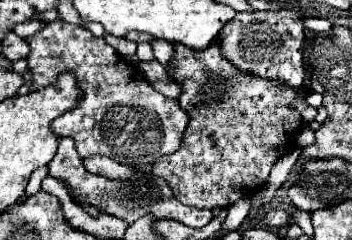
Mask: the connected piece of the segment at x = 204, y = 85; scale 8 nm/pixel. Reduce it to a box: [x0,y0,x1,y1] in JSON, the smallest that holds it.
[152,39,302,209]

